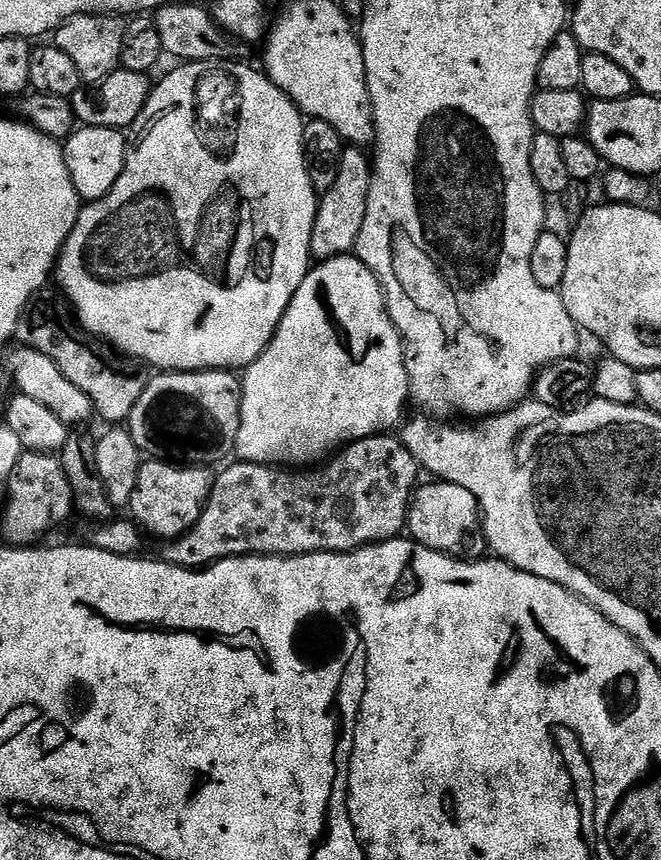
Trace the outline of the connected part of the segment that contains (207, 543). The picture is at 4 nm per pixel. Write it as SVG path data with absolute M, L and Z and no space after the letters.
M381 434L379 436L371 436L370 438L362 438L361 440L356 440L354 443L347 445L339 451L335 453L325 463L323 466L325 468L317 467L315 470L317 472L312 472L309 476L299 476L299 471L296 470L285 470L283 467L280 466L269 466L267 464L245 464L243 462L235 462L236 464L229 463L227 467L228 469L225 470L224 473L217 475L215 477L214 483L212 485L212 493L210 494L210 498L208 499L208 504L204 508L204 513L200 516L200 521L196 523L191 530L189 530L187 536L180 537L179 540L175 542L168 542L163 545L164 553L162 553L162 559L165 564L173 564L175 568L191 568L193 570L203 570L213 564L217 564L220 560L228 560L232 556L305 556L306 554L310 554L311 552L352 552L356 548L364 548L368 544L381 544L383 540L395 540L397 537L401 535L405 531L407 522L408 522L408 506L412 502L412 493L416 491L418 487L418 479L416 480L416 475L421 475L422 469L419 464L417 464L416 459L410 454L410 450L406 450L406 446L404 445L403 439L397 438L395 440L395 435L392 434Z

